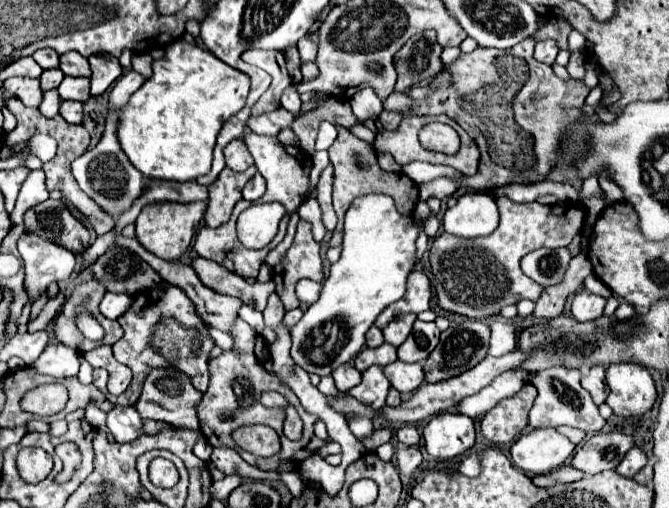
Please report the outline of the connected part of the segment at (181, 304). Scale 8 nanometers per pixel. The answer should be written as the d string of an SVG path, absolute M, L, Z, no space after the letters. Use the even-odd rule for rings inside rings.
M166 284L166 290L146 290L134 296L132 308L118 318L120 326L124 328L124 336L112 346L112 352L116 360L132 368L132 382L128 390L120 396L108 394L106 398L112 404L128 404L134 406L140 398L142 382L146 374L152 368L172 368L187 374L193 386L200 392L206 392L206 382L208 382L208 352L214 346L214 342L208 336L208 326L196 316L194 304L186 294L176 288ZM168 320L176 324L166 324Z

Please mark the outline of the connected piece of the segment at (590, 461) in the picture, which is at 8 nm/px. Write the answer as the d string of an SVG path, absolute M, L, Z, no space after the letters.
M598 432L578 448L570 464L584 472L584 476L594 476L602 470L614 470L632 446L632 436L622 432Z

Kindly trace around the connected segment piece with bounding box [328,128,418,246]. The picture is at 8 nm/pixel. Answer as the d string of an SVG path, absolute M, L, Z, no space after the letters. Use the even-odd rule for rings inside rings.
M338 128L338 138L336 142L328 148L328 154L330 154L330 162L334 166L334 188L332 188L332 200L334 200L334 210L338 214L338 226L332 234L332 240L330 240L330 246L340 246L342 244L342 236L344 236L344 230L342 230L342 224L344 224L344 214L348 210L348 206L352 204L354 198L362 196L362 194L372 194L372 192L380 192L380 194L388 194L394 198L396 206L398 206L398 212L404 214L404 216L410 216L414 212L414 206L418 202L418 184L412 182L410 178L406 178L404 174L390 174L390 172L384 172L378 162L376 162L376 150L372 148L372 144L366 144L362 140L358 140L356 136L352 136L346 128ZM354 152L362 154L360 160L364 162L362 168L356 164L354 160Z

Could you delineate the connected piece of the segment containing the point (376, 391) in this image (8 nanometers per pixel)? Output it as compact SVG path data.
M370 366L366 372L362 372L362 382L348 390L350 396L354 396L358 402L370 406L372 410L382 410L386 406L386 396L390 390L390 382L384 376L380 366Z

